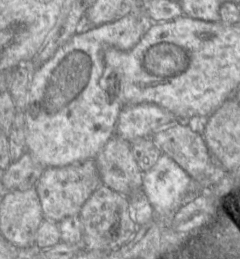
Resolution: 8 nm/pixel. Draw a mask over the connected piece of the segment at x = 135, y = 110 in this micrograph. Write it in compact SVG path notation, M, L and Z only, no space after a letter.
M124 104L118 118L115 135L132 143L151 137L159 127L179 120L172 112L154 104Z

